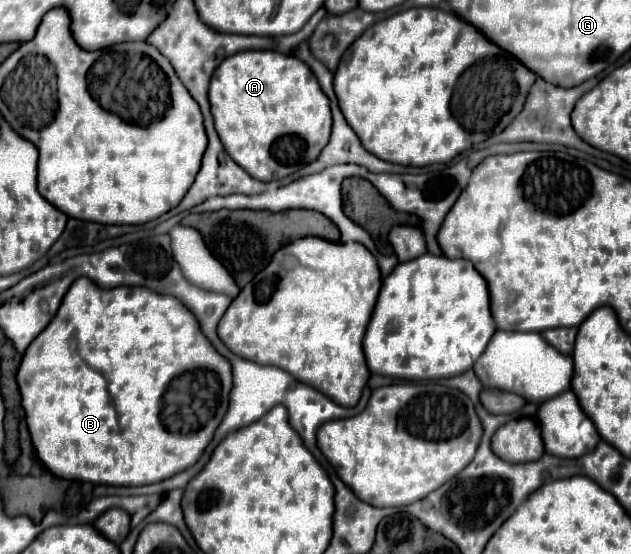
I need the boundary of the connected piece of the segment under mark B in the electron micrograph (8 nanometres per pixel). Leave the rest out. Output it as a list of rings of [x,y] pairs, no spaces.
[[[79,278],[71,284],[67,294],[63,296],[63,302],[55,318],[25,350],[25,356],[17,372],[17,382],[19,382],[19,392],[21,392],[21,406],[27,416],[25,420],[29,426],[31,442],[35,446],[37,458],[47,466],[51,474],[59,478],[83,480],[91,484],[139,486],[139,484],[153,484],[169,476],[175,476],[177,472],[187,470],[201,458],[205,446],[211,442],[213,432],[223,420],[229,406],[231,364],[209,344],[207,338],[203,338],[193,314],[177,298],[163,296],[141,286],[119,286],[119,288],[103,290],[97,284],[93,284],[89,278]]]

